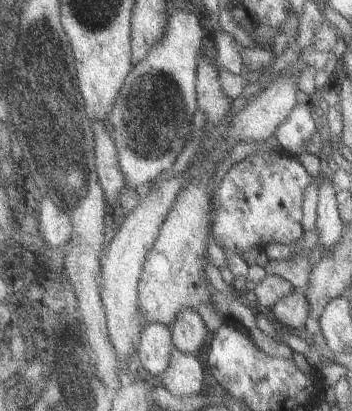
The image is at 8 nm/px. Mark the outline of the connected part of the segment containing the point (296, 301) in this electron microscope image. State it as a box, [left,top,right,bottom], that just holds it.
[272,287,311,330]

